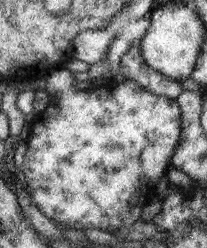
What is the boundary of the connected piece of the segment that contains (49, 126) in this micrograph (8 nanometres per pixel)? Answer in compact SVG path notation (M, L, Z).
M64 68L54 69L44 76L46 86L45 91L49 94L50 103L44 111L35 115L34 121L30 124L31 129L29 138L26 140L27 151L25 159L20 169L24 172L26 184L28 184L28 194L32 194L32 202L36 204L40 212L43 212L48 218L56 223L56 226L68 226L68 228L75 228L76 230L84 230L85 228L98 228L112 232L120 226L130 226L137 220L140 220L142 208L150 196L156 195L156 184L160 178L165 176L165 170L168 164L171 163L174 149L178 142L180 142L181 129L181 112L179 104L170 98L152 94L145 88L142 88L137 82L132 80L125 80L125 84L112 83L108 86L86 91L76 90L74 88L73 72Z

